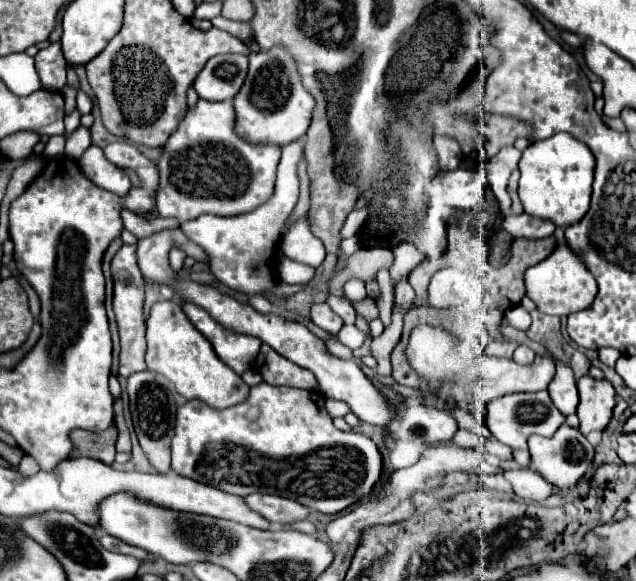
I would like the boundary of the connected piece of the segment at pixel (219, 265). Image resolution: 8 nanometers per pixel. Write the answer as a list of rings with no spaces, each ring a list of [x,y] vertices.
[[[303,139],[291,141],[283,147],[283,155],[277,167],[277,183],[275,193],[261,207],[235,215],[235,217],[219,217],[219,215],[201,215],[197,219],[185,221],[181,225],[183,233],[195,241],[209,257],[209,267],[213,275],[235,291],[243,291],[247,295],[263,295],[269,301],[283,299],[283,295],[275,295],[277,279],[275,279],[275,245],[281,241],[281,231],[297,203],[299,197],[299,177],[297,163],[303,159]]]

